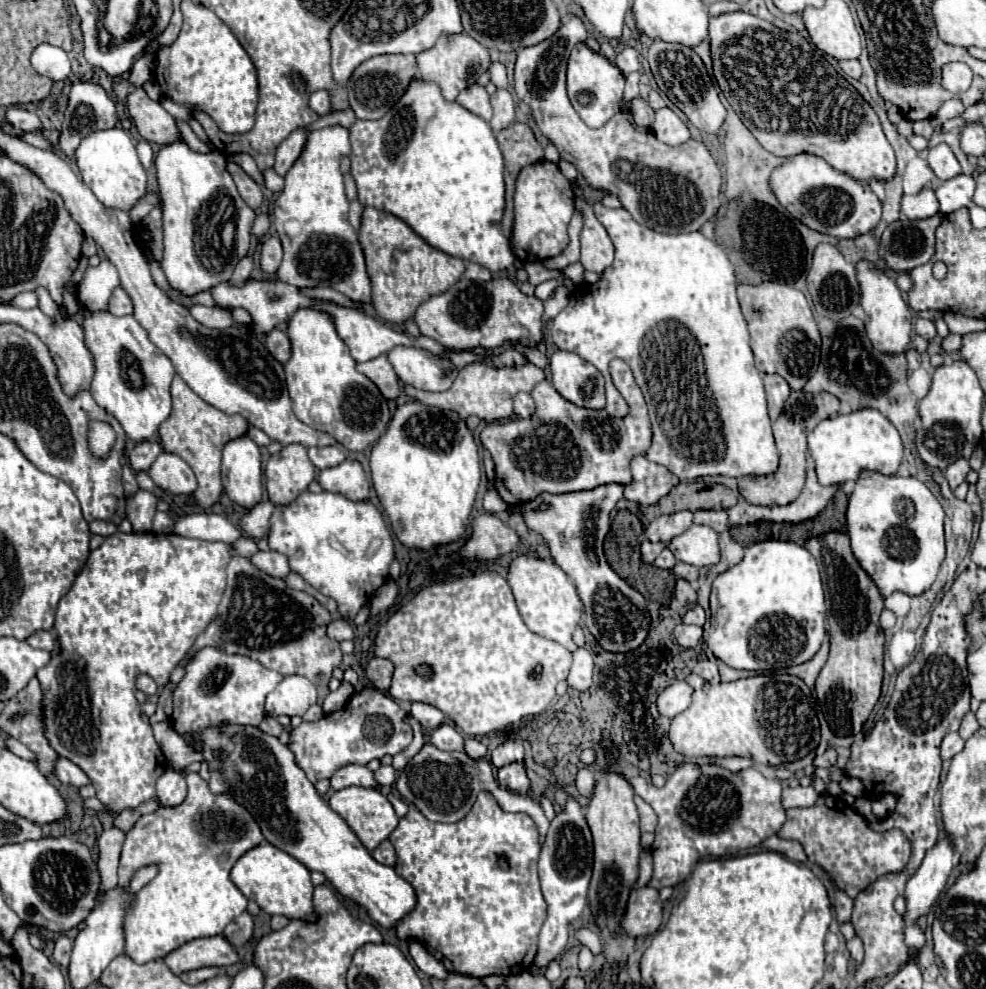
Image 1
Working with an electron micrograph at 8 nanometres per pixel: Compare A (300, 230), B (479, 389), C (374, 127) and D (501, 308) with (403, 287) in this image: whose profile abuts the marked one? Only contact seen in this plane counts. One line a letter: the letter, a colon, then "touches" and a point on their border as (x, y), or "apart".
A: touches (365, 266)
B: apart
C: touches (416, 232)
D: touches (435, 294)

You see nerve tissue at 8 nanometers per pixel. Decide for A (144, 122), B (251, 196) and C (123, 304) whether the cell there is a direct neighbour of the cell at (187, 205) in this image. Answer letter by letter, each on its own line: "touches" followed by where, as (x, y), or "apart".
A: touches (172, 142)
B: touches (237, 188)
C: apart

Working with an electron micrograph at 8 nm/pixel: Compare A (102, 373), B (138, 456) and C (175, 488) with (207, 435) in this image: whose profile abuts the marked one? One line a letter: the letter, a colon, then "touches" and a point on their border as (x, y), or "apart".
A: touches (171, 405)
B: touches (160, 444)
C: touches (188, 465)

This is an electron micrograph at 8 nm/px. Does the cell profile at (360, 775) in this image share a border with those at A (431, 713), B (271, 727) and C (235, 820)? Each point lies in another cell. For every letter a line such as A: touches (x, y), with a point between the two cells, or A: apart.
A: apart
B: apart
C: apart

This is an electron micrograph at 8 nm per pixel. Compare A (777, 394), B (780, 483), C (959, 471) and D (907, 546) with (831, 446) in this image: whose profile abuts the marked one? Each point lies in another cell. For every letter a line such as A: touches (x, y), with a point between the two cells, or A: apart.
A: apart
B: touches (813, 429)
C: apart
D: touches (875, 472)

